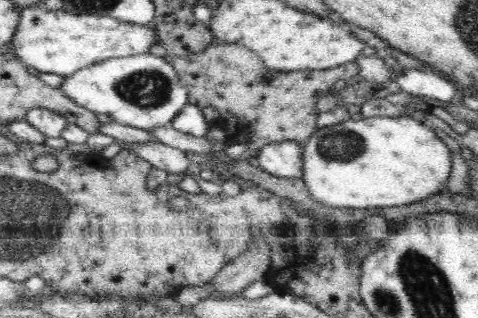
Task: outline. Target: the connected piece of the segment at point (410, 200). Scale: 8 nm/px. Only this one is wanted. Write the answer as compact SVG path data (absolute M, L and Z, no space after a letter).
M408 116L348 120L319 128L303 145L301 180L308 193L325 207L390 208L416 204L445 190L452 166L450 148L428 126Z

